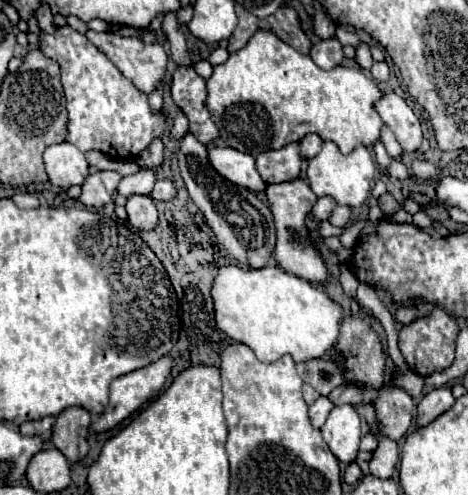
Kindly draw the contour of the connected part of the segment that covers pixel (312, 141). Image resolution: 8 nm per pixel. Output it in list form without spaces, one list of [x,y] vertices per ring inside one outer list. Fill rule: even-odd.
[[[307,134],[301,142],[299,142],[299,146],[301,146],[301,156],[303,158],[313,158],[319,150],[321,150],[321,144],[323,144],[323,140],[317,136],[317,134]]]

